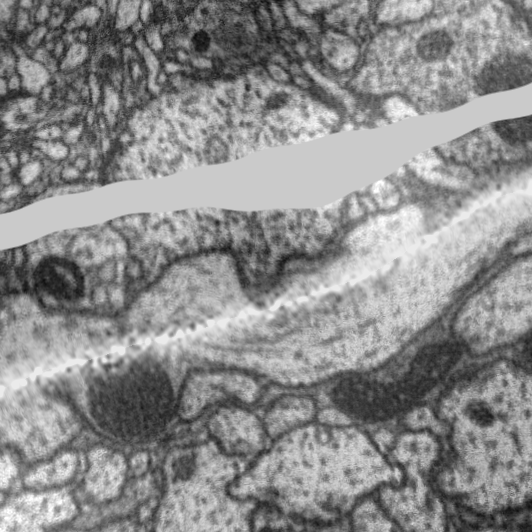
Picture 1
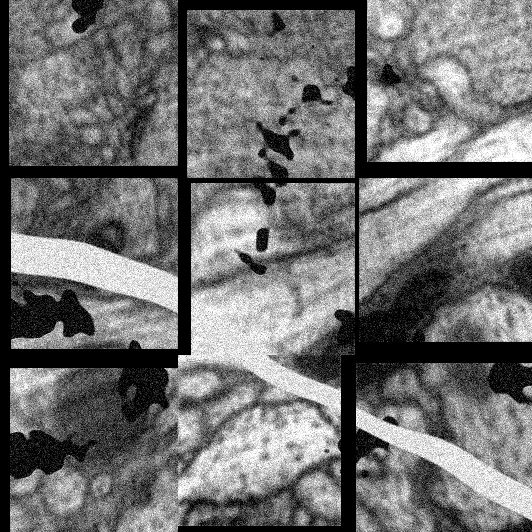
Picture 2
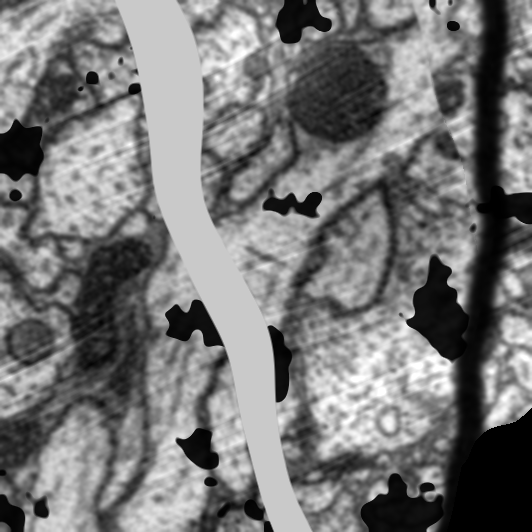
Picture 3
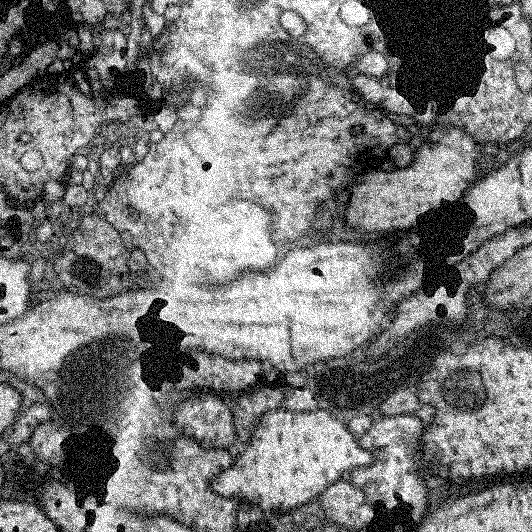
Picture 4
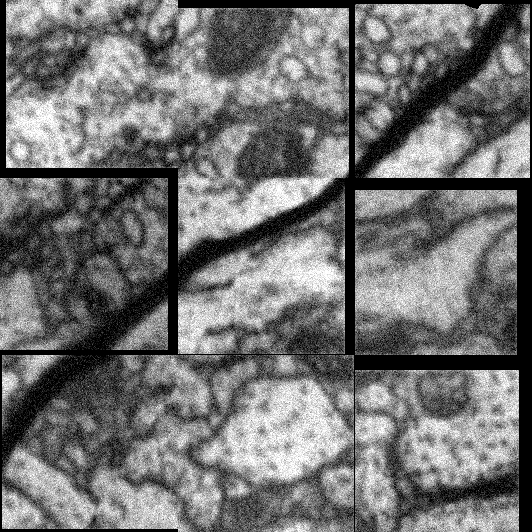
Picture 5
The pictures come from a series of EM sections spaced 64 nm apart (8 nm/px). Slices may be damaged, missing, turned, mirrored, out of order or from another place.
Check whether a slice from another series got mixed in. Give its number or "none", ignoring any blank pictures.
none

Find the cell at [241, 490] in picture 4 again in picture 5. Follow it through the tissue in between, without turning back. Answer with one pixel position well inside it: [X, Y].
[281, 431]

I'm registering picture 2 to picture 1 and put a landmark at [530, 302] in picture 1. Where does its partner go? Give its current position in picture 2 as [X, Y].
[515, 233]

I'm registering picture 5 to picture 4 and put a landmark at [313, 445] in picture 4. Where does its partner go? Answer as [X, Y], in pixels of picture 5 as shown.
[306, 418]

